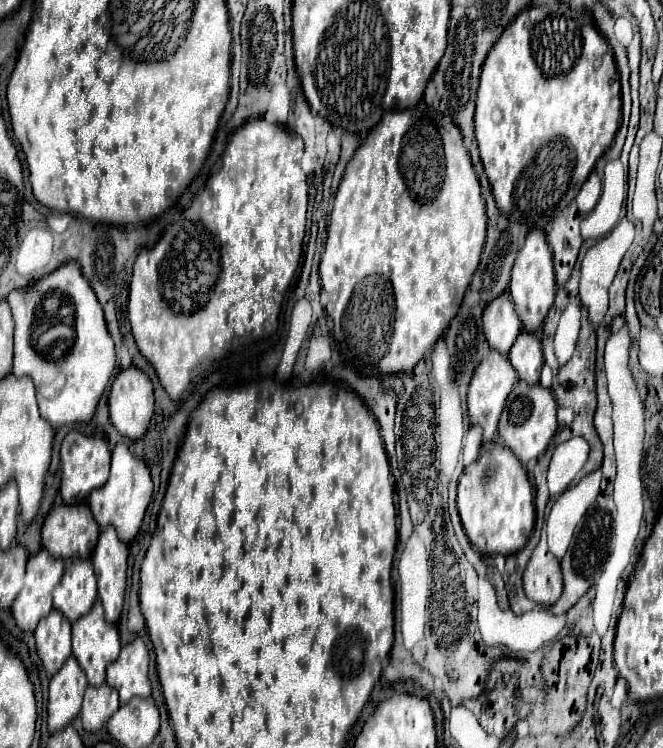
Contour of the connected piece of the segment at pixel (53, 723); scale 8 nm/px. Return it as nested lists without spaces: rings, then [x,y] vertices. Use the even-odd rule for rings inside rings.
[[[71,656],[65,666],[49,682],[49,704],[47,704],[47,726],[49,732],[61,732],[79,714],[87,678],[77,660]]]

